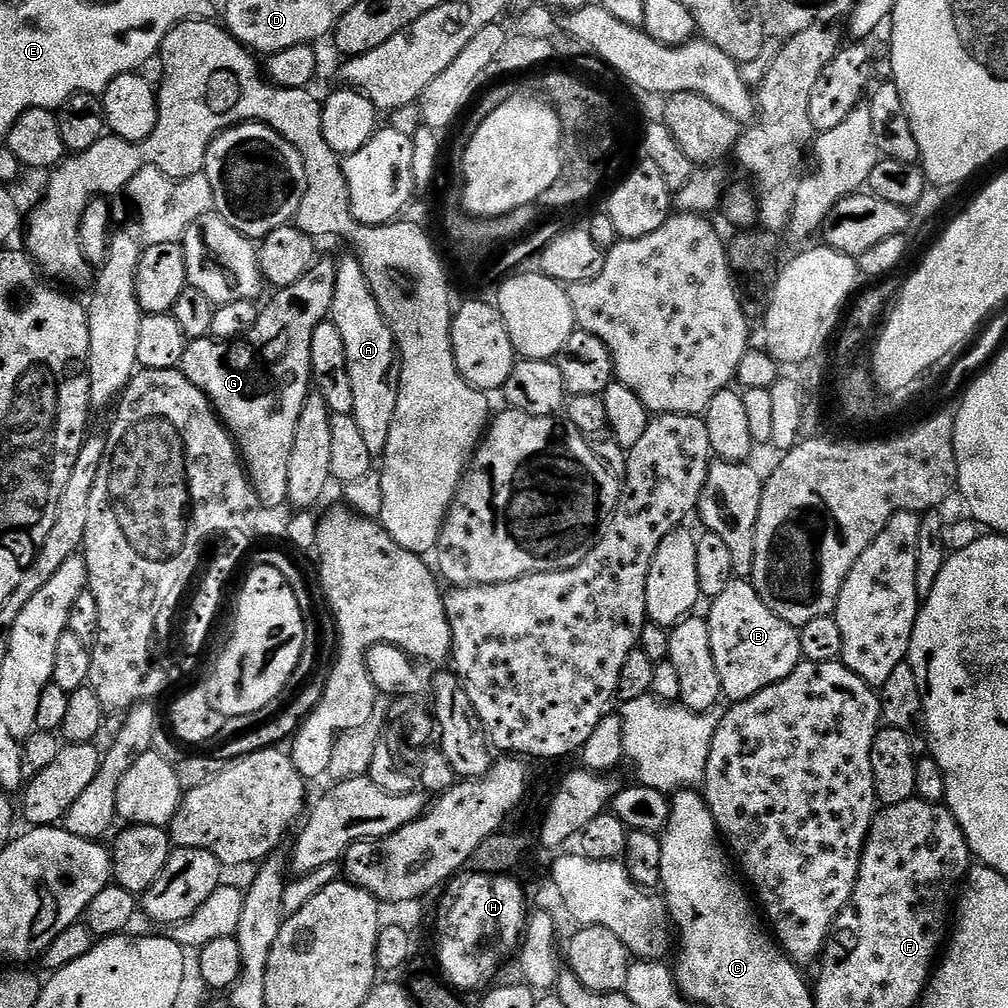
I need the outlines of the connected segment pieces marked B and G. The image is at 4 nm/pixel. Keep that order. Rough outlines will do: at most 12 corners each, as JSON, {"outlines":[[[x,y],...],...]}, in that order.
{"outlines":[[[747,579],[706,613],[722,693],[754,698],[802,663],[799,631]],[[337,261],[260,308],[246,342],[187,341],[180,371],[236,442],[261,509],[290,450]]]}

